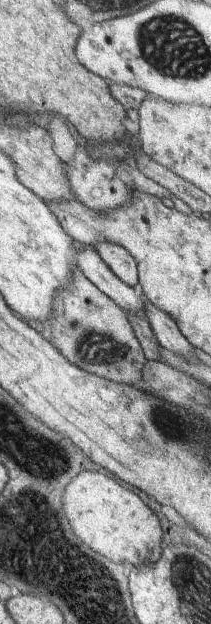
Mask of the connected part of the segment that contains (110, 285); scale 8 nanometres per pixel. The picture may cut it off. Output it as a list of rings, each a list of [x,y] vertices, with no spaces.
[[[86,245],[84,250],[78,250],[76,256],[78,268],[89,278],[106,296],[109,296],[120,308],[139,312],[145,310],[145,300],[138,296],[134,287],[122,282],[108,265],[102,260],[93,245]]]

